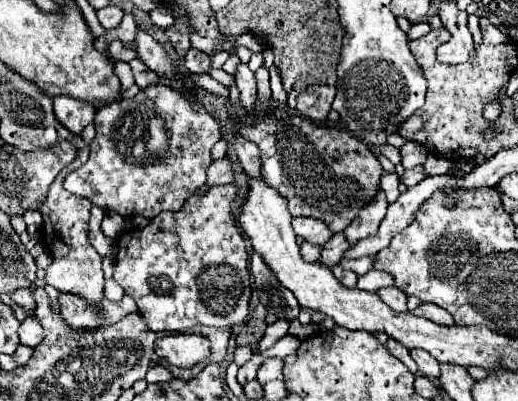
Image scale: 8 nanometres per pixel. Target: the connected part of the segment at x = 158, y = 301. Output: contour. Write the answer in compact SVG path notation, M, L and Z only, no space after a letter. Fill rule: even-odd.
M227 183L227 185L211 185L203 195L191 195L185 205L181 207L181 211L177 213L165 213L165 215L157 215L149 221L149 225L145 225L143 229L129 229L127 233L123 233L117 241L117 257L115 257L115 273L113 279L123 287L125 295L131 295L143 315L143 319L147 321L147 327L151 331L187 331L193 329L195 325L209 325L209 327L239 327L245 323L247 315L249 315L249 299L251 299L251 283L249 283L249 253L245 247L245 237L241 233L237 215L233 213L233 203L237 199L239 193L239 185L237 183Z

